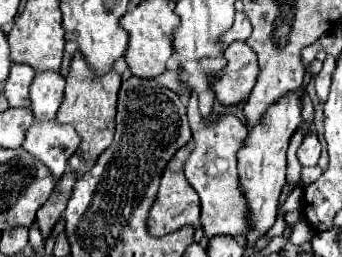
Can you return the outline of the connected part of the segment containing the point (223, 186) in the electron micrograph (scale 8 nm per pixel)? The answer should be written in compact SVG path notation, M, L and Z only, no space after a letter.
M191 92L187 104L187 116L189 126L193 130L195 150L185 162L185 176L201 198L201 224L205 236L207 238L213 238L217 234L239 236L247 230L247 204L239 190L235 154L247 138L247 126L231 112L221 112L215 116L215 120L205 120L197 108L195 92Z

